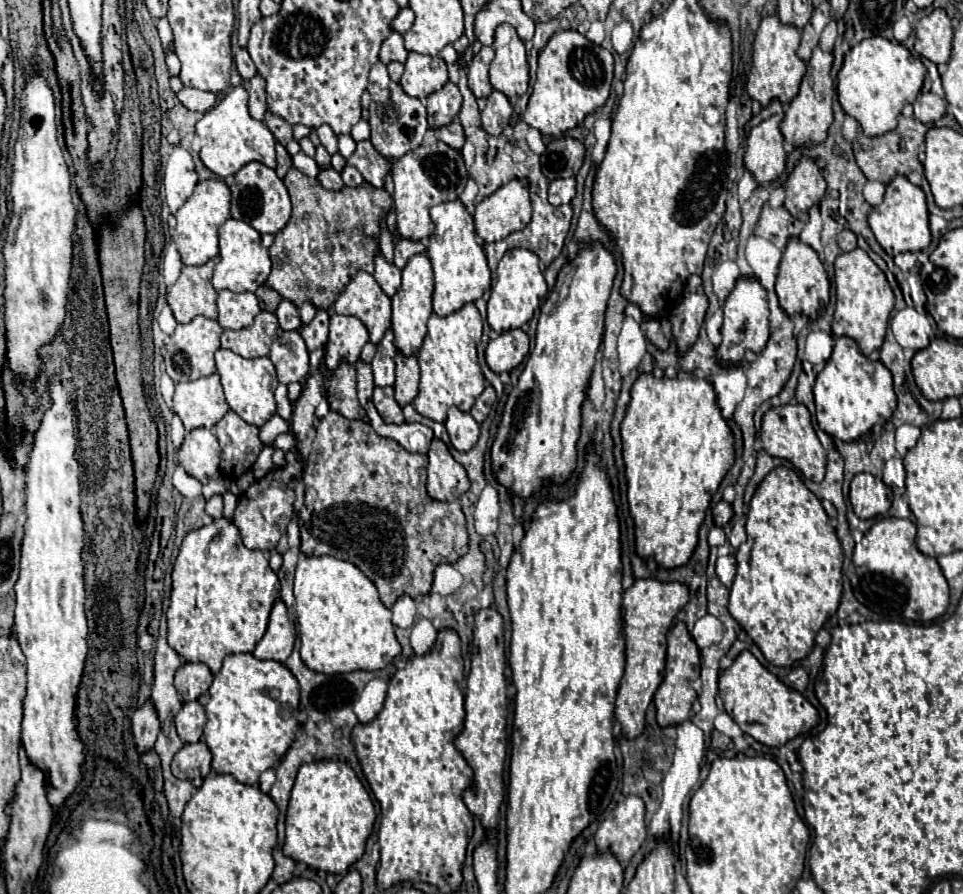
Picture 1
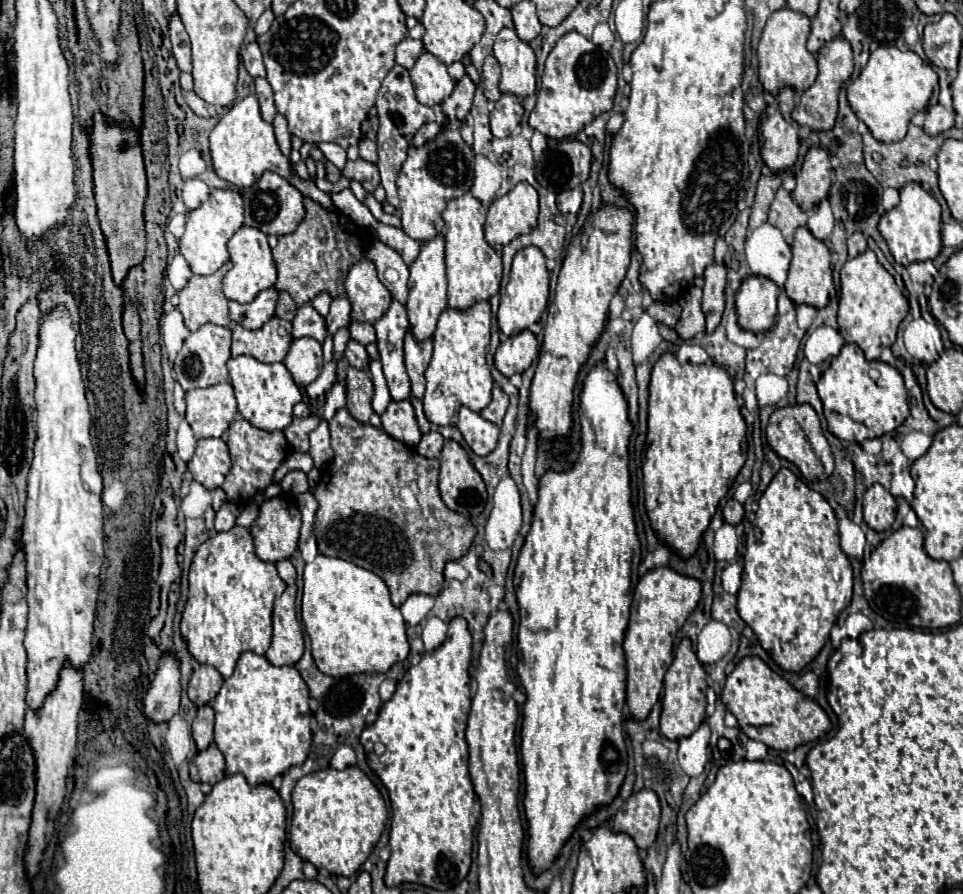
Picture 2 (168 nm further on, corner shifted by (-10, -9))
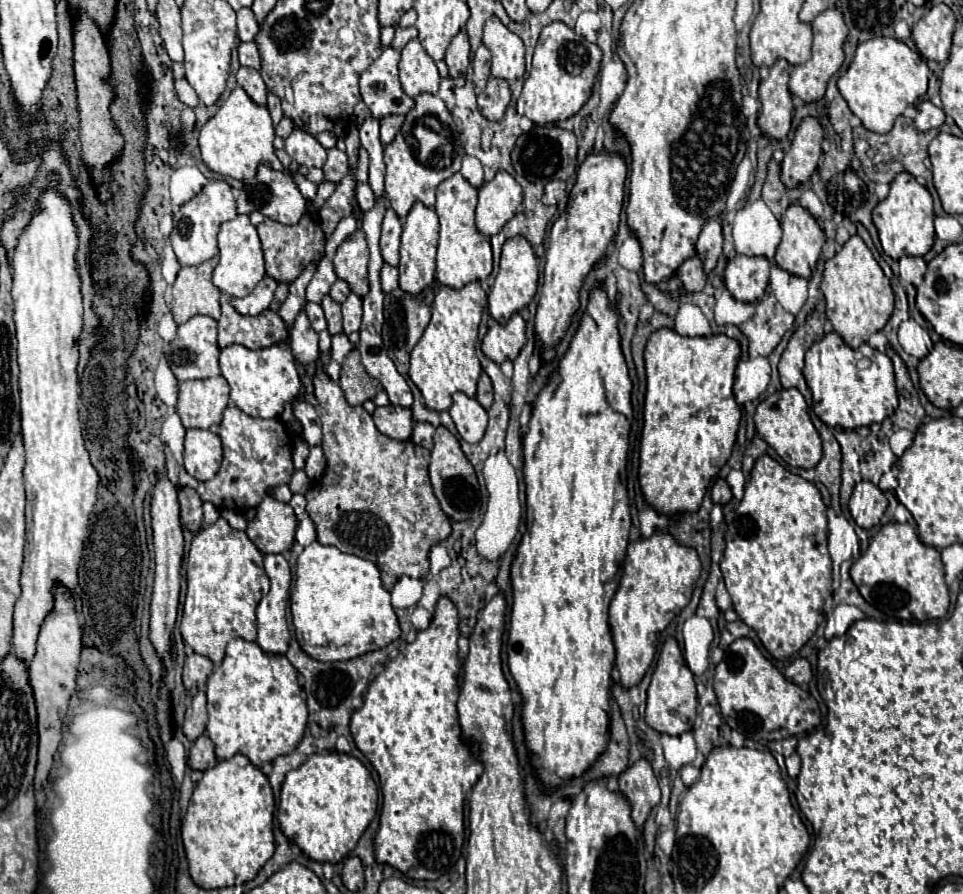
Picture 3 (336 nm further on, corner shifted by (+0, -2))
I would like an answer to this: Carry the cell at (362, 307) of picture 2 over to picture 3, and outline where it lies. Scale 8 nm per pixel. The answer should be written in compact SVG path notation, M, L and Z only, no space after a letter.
M360 228L338 246L334 254L334 270L338 278L348 282L352 292L358 296L368 294L368 246Z

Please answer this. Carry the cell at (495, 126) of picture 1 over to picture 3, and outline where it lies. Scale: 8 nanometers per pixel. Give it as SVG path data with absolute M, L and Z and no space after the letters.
M490 78L486 88L478 94L478 110L488 120L500 120L510 104L510 88L502 78Z

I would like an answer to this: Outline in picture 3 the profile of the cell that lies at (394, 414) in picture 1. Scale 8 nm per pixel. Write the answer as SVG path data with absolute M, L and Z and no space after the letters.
M390 404L386 408L376 408L372 418L374 418L376 428L384 436L390 436L394 440L408 440L412 436L414 420L412 420L410 408Z

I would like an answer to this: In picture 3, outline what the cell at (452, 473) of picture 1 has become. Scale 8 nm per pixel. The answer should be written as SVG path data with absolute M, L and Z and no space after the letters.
M438 426L436 434L434 434L434 448L432 448L432 460L430 460L430 480L432 480L432 486L434 486L434 496L438 498L444 514L452 522L468 520L474 512L478 512L480 490L478 490L474 466L464 456L456 436L444 426Z

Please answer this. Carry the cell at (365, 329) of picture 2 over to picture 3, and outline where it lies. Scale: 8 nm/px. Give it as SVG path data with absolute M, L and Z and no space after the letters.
M350 294L348 300L342 304L342 322L344 322L344 334L346 336L360 330L362 298L358 298L358 294Z

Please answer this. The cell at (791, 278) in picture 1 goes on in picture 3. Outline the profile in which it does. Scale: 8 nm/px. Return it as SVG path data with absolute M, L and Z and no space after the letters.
M798 202L790 204L782 220L782 240L776 250L776 262L790 274L810 278L818 262L826 236L816 218Z

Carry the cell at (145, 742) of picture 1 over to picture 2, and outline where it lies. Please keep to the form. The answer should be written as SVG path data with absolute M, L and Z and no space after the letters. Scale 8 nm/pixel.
M164 655L160 659L156 679L152 681L152 687L148 689L148 695L144 699L146 719L156 725L168 723L178 713L178 705L180 705L178 661L174 655Z

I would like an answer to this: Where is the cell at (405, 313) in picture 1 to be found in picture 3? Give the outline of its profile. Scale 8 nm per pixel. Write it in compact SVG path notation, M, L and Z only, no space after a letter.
M414 202L410 208L404 228L402 228L402 244L400 244L400 288L408 294L420 294L426 286L434 282L436 270L436 244L438 244L438 214L434 208L424 206L422 202Z

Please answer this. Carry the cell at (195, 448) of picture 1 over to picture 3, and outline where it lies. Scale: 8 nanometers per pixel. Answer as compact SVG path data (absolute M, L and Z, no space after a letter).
M186 430L184 468L190 476L204 482L216 476L222 462L220 436L210 430Z

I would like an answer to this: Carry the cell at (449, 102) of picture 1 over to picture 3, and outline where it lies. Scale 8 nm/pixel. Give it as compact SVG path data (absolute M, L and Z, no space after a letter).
M464 28L452 38L444 60L448 64L448 70L450 70L452 78L458 78L458 76L462 76L466 72L466 68L470 64L470 42L466 38Z

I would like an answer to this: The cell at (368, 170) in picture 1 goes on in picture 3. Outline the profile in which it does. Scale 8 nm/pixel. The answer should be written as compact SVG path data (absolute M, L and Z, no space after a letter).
M328 150L328 160L322 170L328 182L338 184L348 174L348 156L340 150Z

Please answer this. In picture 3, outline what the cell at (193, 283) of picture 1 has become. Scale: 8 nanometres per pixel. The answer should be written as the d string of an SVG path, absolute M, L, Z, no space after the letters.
M218 256L200 266L182 268L172 284L172 314L178 324L184 324L196 314L220 318L220 290L212 284L212 270Z

